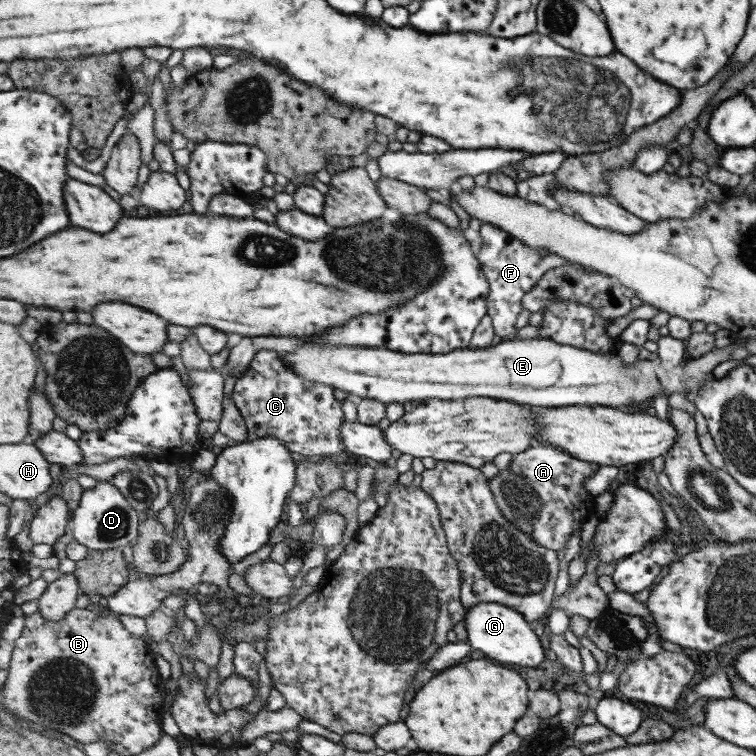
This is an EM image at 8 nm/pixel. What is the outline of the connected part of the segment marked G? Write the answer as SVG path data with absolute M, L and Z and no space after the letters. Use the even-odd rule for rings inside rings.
M484 602L479 606L467 608L468 617L467 633L469 644L476 652L485 658L505 663L507 666L539 668L545 660L545 650L539 636L533 632L534 624L528 622L520 611L509 608L499 603Z

